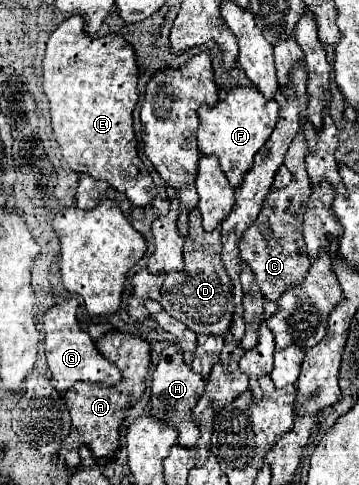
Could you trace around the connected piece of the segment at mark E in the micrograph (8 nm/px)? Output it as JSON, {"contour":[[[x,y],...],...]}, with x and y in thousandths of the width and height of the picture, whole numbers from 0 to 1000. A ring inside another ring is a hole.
{"contour":[[[195,33],[178,41],[134,78],[128,111],[117,128],[123,144],[123,194],[139,210],[145,276],[162,293],[178,330],[217,359],[245,359],[251,367],[295,371],[329,396],[351,400],[373,425],[412,425],[435,404],[435,384],[384,326],[379,280],[368,268],[368,227],[384,210],[384,140],[373,120],[373,99],[334,74],[245,78],[234,70],[228,33]]]}

